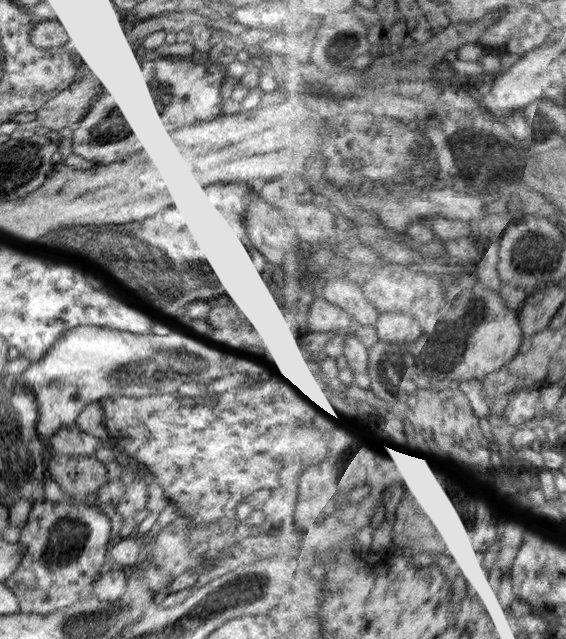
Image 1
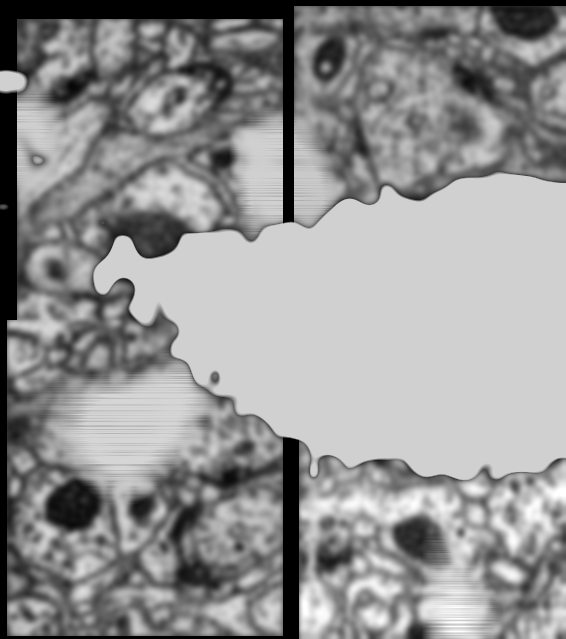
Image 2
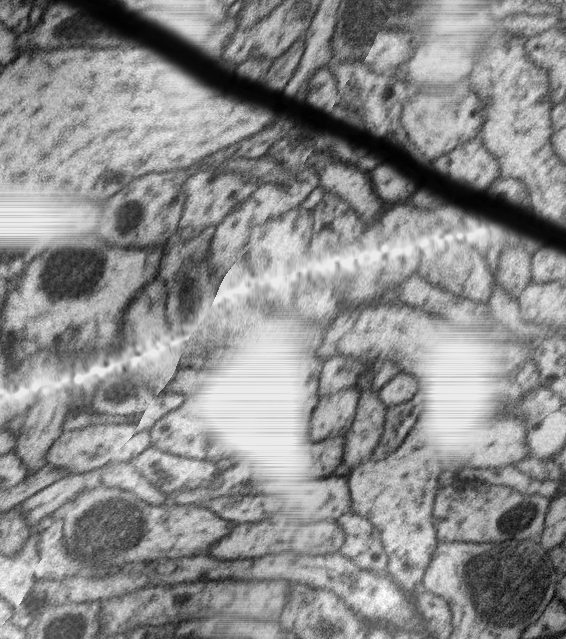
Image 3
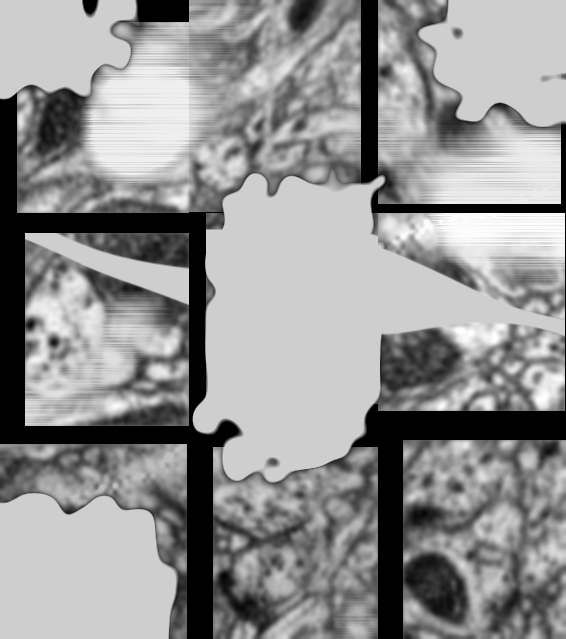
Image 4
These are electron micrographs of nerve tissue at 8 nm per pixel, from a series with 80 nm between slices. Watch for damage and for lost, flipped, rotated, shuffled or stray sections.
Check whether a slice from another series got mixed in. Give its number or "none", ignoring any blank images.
3

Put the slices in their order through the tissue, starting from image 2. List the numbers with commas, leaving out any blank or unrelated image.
2, 4, 1

